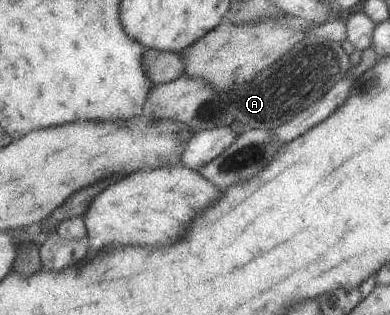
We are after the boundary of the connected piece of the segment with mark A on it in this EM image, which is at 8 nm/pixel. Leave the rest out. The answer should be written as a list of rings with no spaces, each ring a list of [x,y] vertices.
[[[307,34],[294,43],[281,59],[259,71],[250,81],[230,87],[228,91],[216,91],[202,79],[182,75],[169,82],[152,85],[146,97],[146,113],[155,119],[180,121],[194,133],[222,125],[234,126],[241,131],[274,130],[299,110],[320,99],[336,81],[344,78],[350,66],[348,54],[338,42]]]

